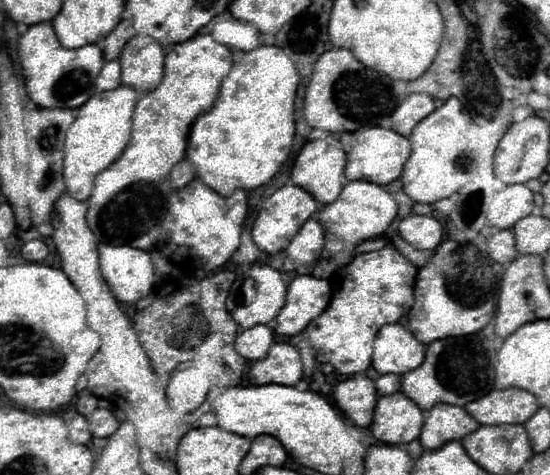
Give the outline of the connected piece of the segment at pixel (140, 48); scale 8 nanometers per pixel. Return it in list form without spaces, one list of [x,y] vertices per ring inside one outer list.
[[[148,35],[132,37],[120,53],[122,83],[142,91],[154,89],[164,73],[164,57],[166,53],[162,45],[152,37]]]

